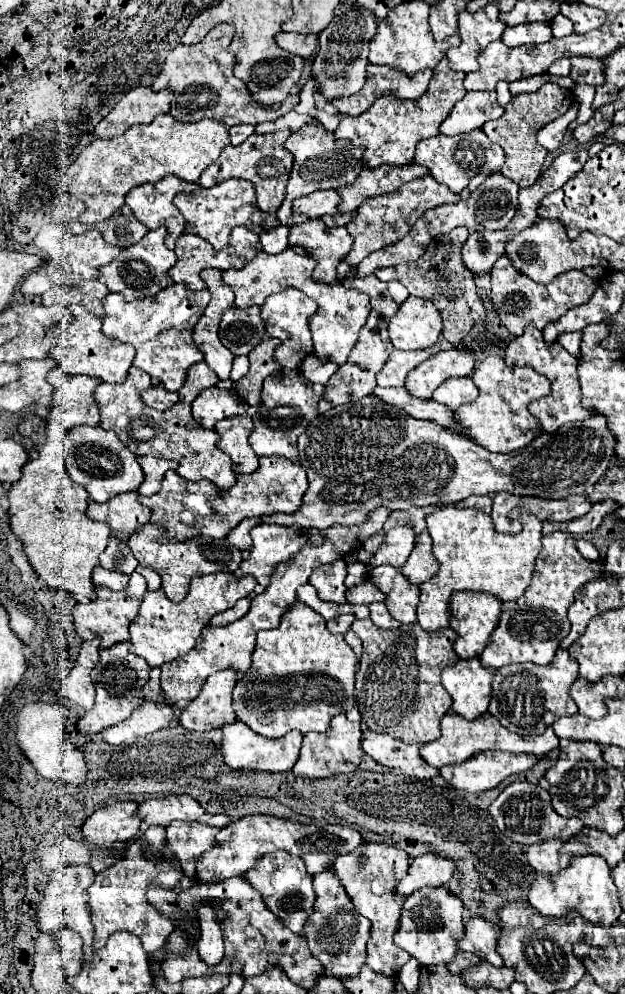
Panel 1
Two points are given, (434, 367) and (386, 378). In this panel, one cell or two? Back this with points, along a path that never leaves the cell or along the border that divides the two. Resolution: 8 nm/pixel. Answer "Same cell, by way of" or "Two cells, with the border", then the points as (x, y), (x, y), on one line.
Two cells, with the border (405, 387), (409, 372), (419, 367), (419, 364), (422, 364), (432, 356)

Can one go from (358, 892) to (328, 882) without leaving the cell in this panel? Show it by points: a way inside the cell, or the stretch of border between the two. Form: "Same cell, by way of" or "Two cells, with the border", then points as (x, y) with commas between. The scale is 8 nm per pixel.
Two cells, with the border (331, 869), (347, 891), (355, 910), (361, 916), (370, 920), (370, 938), (366, 945), (366, 965)

